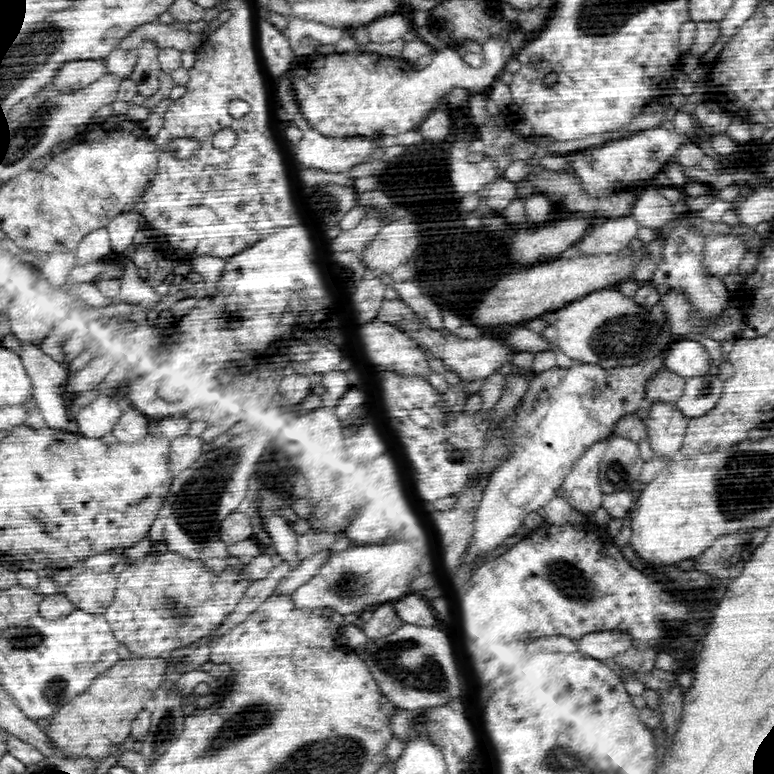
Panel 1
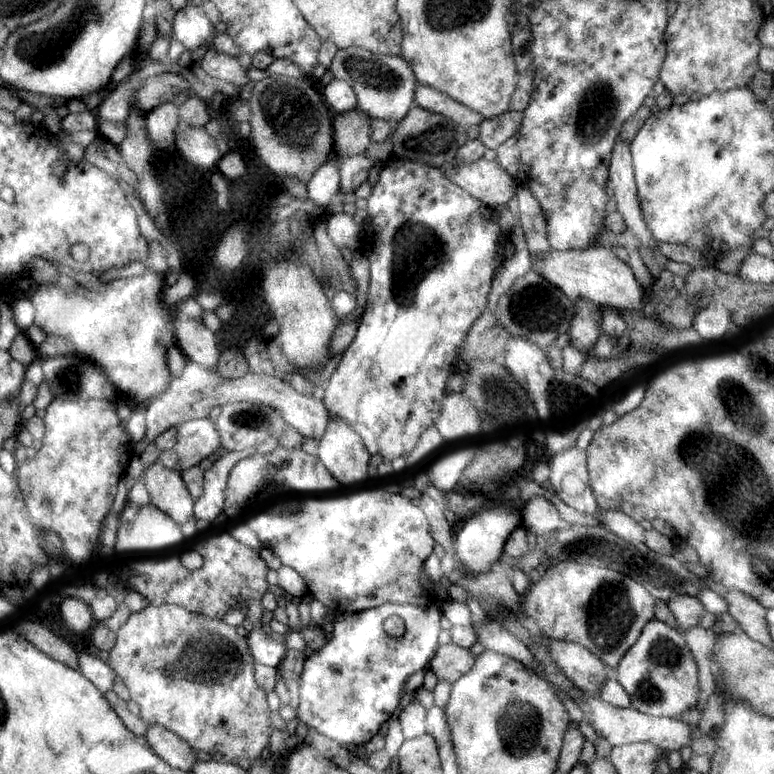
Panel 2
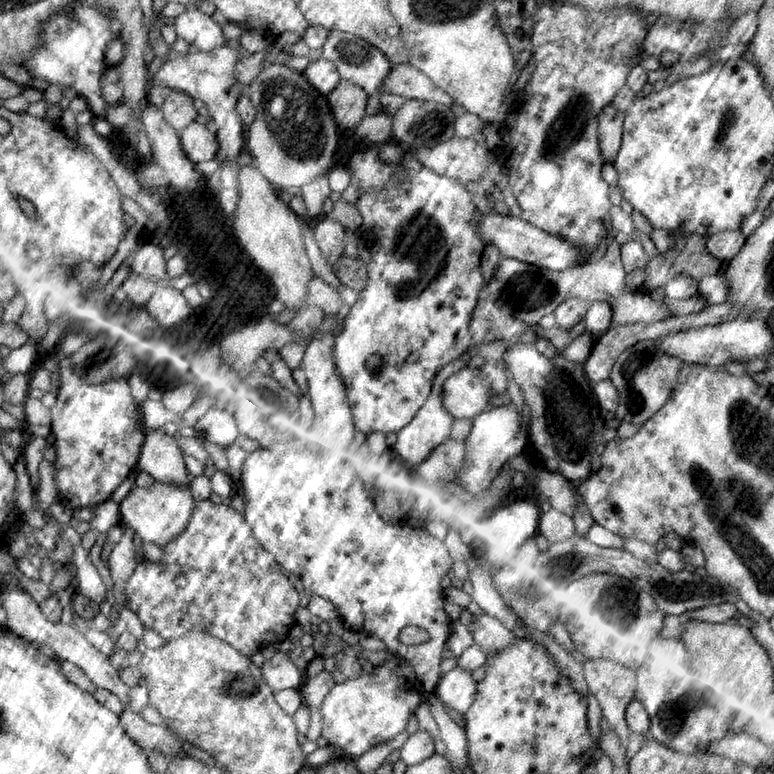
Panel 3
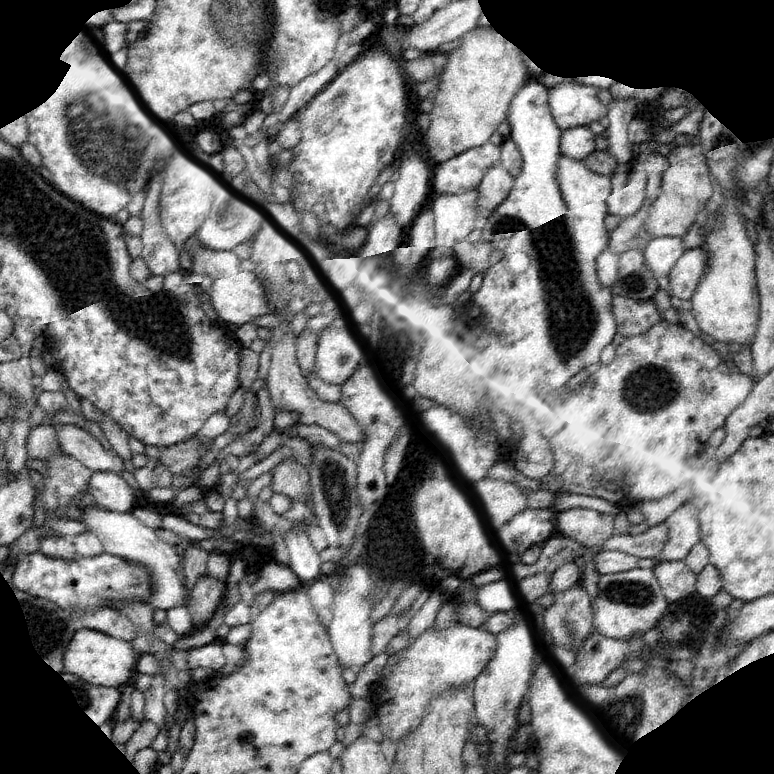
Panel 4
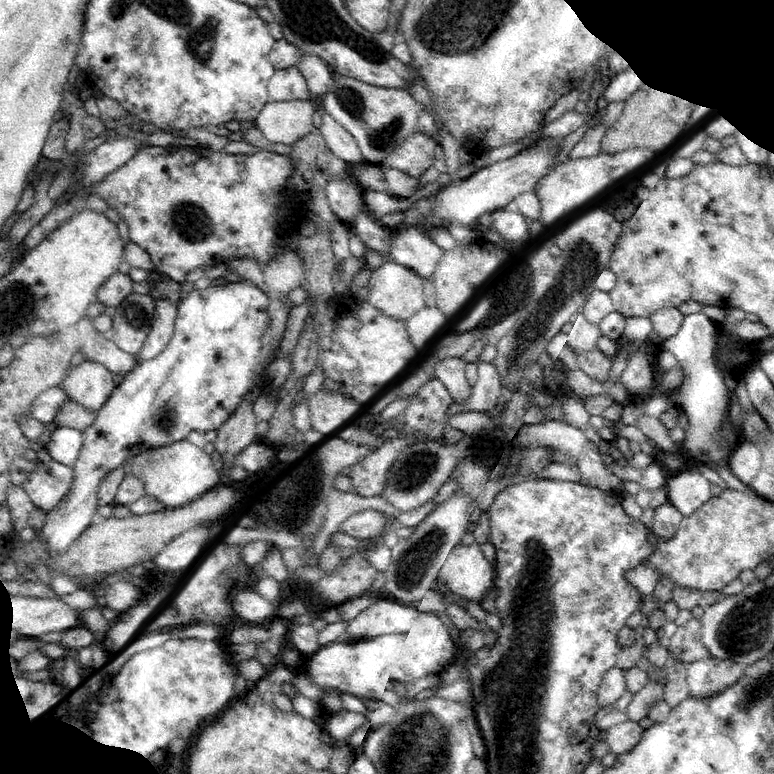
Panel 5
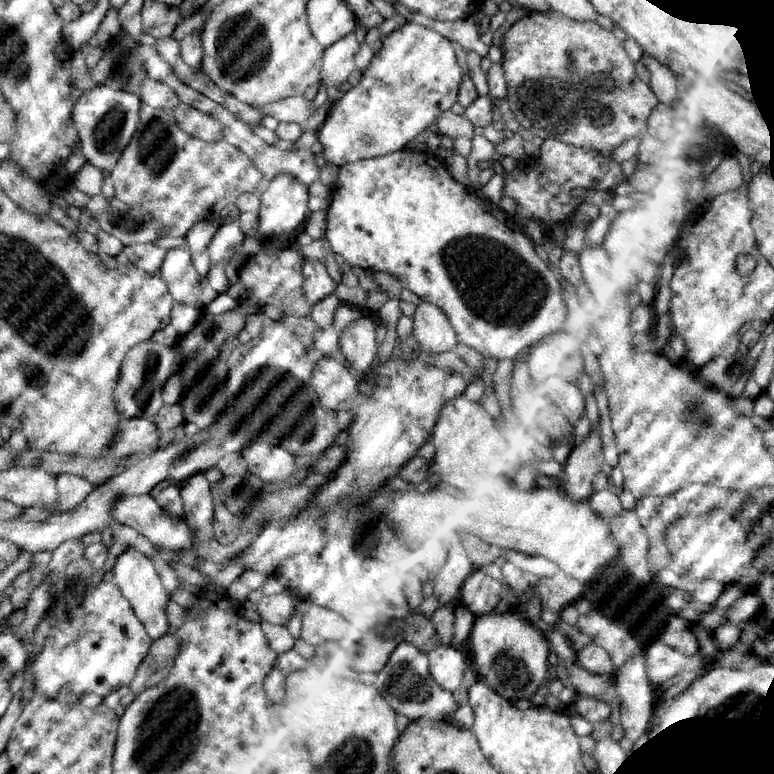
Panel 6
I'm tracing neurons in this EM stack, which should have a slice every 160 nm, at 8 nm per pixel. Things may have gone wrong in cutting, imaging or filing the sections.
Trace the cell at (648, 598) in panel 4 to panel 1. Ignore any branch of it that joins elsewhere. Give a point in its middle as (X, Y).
(413, 666)

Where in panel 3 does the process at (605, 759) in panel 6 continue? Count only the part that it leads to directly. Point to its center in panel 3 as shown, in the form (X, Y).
(195, 27)

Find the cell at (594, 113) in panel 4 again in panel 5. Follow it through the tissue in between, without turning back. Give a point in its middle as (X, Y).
(47, 482)

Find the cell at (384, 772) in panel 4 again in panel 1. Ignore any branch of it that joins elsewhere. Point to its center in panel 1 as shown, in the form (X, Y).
(88, 592)

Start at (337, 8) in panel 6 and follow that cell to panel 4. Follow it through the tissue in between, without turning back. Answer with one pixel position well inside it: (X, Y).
(95, 659)

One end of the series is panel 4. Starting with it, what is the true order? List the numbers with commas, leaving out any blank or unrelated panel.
4, 5, 1, 3, 2, 6

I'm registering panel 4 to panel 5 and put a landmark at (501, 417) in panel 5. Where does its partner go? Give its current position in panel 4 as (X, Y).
(314, 443)

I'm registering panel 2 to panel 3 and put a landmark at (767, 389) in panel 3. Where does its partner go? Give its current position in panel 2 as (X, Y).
(763, 367)

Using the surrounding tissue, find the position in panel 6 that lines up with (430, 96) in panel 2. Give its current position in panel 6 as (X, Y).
(362, 678)

